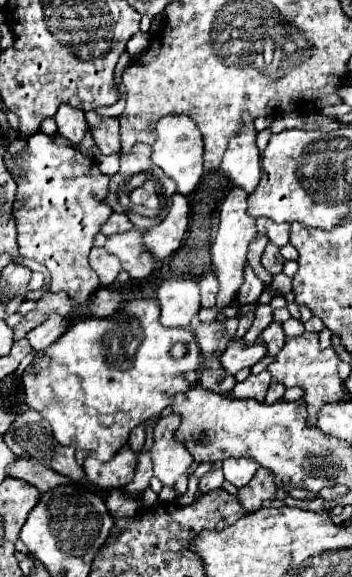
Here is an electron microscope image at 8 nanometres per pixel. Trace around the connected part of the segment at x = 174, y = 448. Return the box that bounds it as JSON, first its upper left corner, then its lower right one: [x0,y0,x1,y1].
[151,413,193,487]

